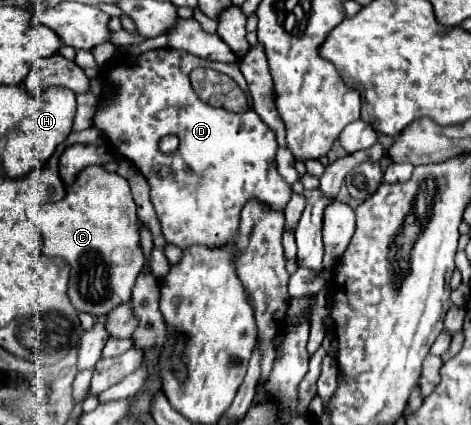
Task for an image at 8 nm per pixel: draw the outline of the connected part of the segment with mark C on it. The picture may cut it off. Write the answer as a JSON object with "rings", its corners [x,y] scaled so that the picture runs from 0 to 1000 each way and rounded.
{"rings":[[[187,391],[140,442],[136,471],[89,480],[68,518],[85,532],[93,560],[89,593],[136,607],[149,621],[144,701],[166,734],[212,744],[276,706],[306,602],[289,532],[289,480],[268,419],[229,405],[221,391]]]}

